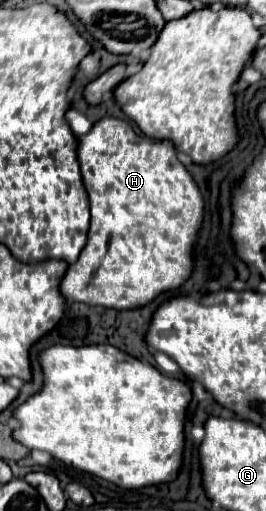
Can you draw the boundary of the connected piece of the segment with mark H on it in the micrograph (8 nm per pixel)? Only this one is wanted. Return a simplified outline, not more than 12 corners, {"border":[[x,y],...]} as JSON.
{"border":[[79,137],[89,241],[67,301],[149,305],[193,273],[203,195],[173,145]]}

